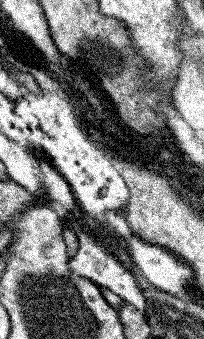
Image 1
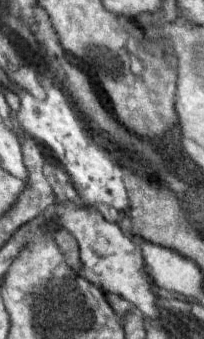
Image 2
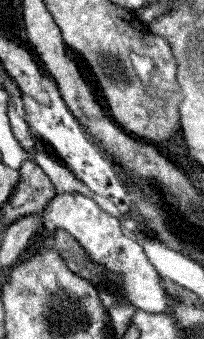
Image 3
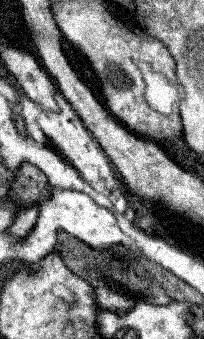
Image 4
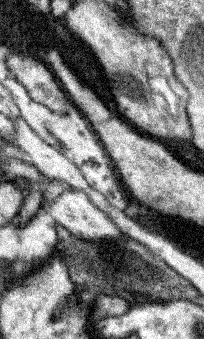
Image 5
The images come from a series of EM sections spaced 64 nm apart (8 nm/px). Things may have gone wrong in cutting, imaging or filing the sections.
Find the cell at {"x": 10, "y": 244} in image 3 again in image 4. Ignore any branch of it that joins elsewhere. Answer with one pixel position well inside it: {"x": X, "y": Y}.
{"x": 25, "y": 223}

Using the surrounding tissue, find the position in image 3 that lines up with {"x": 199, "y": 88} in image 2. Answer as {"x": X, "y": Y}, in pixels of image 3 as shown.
{"x": 199, "y": 89}

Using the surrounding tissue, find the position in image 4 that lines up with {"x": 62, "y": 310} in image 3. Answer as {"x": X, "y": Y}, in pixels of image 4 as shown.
{"x": 61, "y": 308}

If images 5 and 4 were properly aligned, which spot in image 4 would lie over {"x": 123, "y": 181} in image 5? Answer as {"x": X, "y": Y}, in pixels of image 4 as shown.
{"x": 122, "y": 183}

